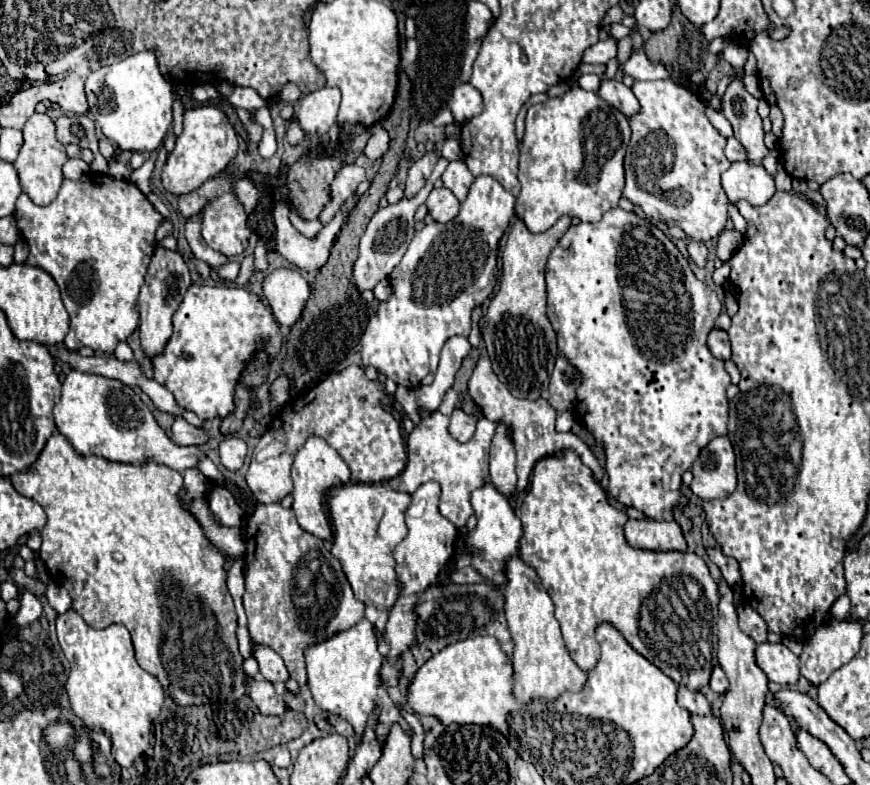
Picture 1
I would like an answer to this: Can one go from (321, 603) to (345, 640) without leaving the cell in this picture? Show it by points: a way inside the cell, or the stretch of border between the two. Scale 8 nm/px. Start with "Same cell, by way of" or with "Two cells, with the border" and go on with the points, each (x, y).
Two cells, with the border (307, 684), (304, 649), (307, 646), (321, 643), (340, 631), (350, 629), (350, 627), (356, 625), (364, 617)

